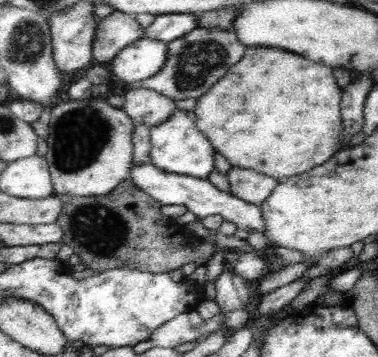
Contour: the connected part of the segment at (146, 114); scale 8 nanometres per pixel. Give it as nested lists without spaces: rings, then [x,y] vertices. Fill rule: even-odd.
[[[138,83],[131,84],[123,98],[123,110],[139,125],[157,126],[177,110],[172,98]]]

